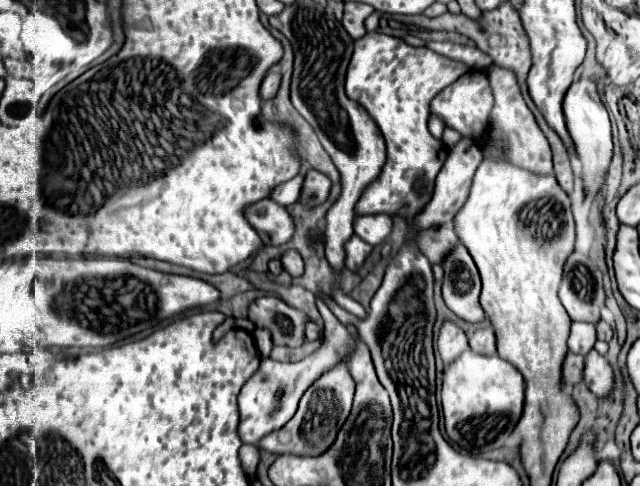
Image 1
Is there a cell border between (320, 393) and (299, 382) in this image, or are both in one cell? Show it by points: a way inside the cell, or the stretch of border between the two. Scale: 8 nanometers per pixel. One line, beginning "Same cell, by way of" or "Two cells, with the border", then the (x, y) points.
Two cells, with the border (259, 446), (259, 442), (265, 436), (284, 428), (284, 425), (296, 414), (302, 395), (324, 373), (332, 370), (337, 364), (343, 363), (346, 365)

